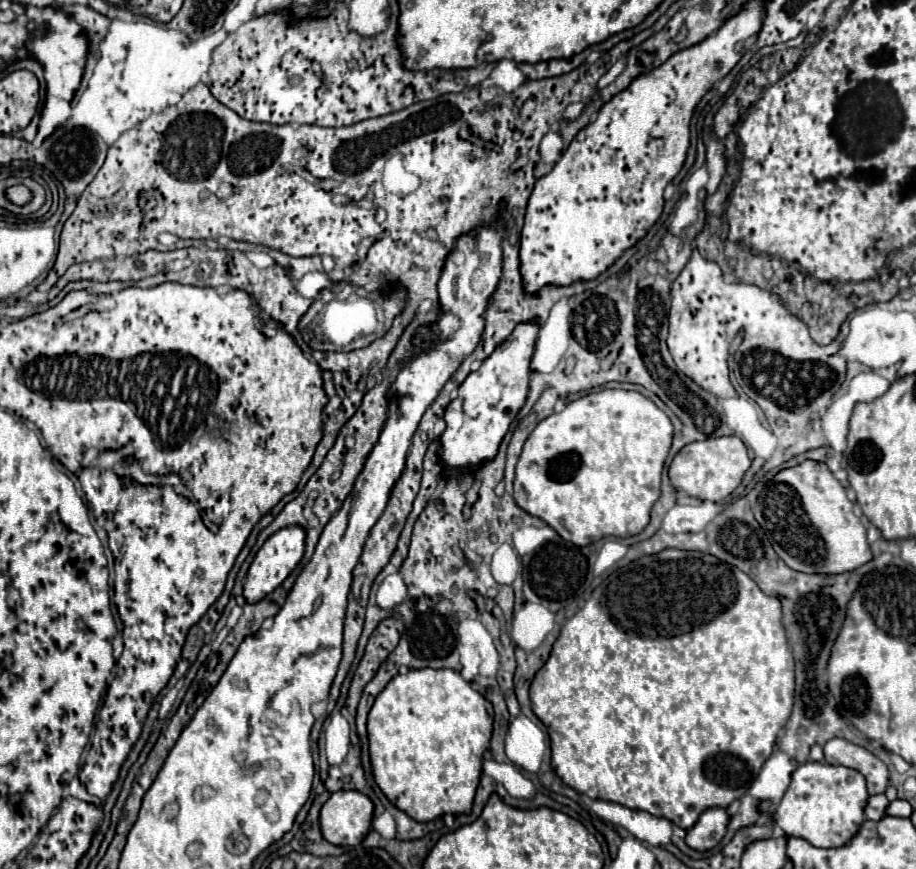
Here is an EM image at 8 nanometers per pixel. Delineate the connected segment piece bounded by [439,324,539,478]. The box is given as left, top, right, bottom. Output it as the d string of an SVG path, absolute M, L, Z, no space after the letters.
M519 324L517 332L495 352L483 360L477 372L471 372L467 380L459 386L459 394L451 404L445 408L445 432L441 434L439 442L439 460L447 478L469 474L469 470L477 470L481 462L493 460L497 456L499 444L507 434L511 422L515 420L517 412L523 408L527 390L529 390L529 362L535 348L539 328L533 324Z

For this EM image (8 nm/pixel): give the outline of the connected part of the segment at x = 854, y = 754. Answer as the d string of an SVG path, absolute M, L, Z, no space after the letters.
M833 738L825 744L825 762L831 766L847 766L857 772L861 772L867 780L869 794L883 794L889 786L889 770L887 766L867 752L861 746L855 746L843 738Z

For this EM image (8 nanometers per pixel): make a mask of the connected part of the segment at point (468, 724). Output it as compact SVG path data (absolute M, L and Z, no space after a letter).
M423 668L395 676L375 698L367 730L375 782L393 806L411 818L417 818L417 822L431 822L445 814L471 814L473 798L483 774L483 754L489 748L493 734L493 720L489 714L489 702L473 690L459 672L447 668Z

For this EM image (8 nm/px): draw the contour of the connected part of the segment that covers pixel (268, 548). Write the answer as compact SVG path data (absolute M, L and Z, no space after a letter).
M285 526L285 528L277 530L271 538L267 538L267 542L257 552L257 556L249 568L249 574L247 574L249 580L247 580L245 592L243 592L247 602L259 602L269 592L273 592L277 586L281 586L281 582L293 572L293 568L303 558L303 552L305 552L305 530L301 530L301 526Z

